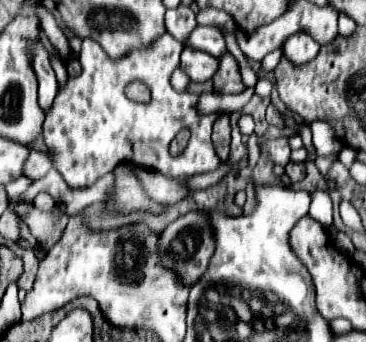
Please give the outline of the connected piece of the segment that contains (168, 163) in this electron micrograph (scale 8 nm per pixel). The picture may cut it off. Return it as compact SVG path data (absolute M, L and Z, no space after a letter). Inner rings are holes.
M164 33L152 45L132 49L124 57L112 59L96 41L84 39L80 51L82 73L68 79L66 87L60 89L44 121L46 147L54 153L56 169L70 187L92 185L96 179L110 173L120 161L158 169L170 179L216 171L222 165L210 139L218 113L198 115L198 95L178 93L170 85L172 69L178 67L182 49L180 41L170 33ZM132 81L148 85L152 91L148 103L134 103L124 95L124 87ZM182 127L188 127L192 135L186 149L174 157L170 155L168 145Z

